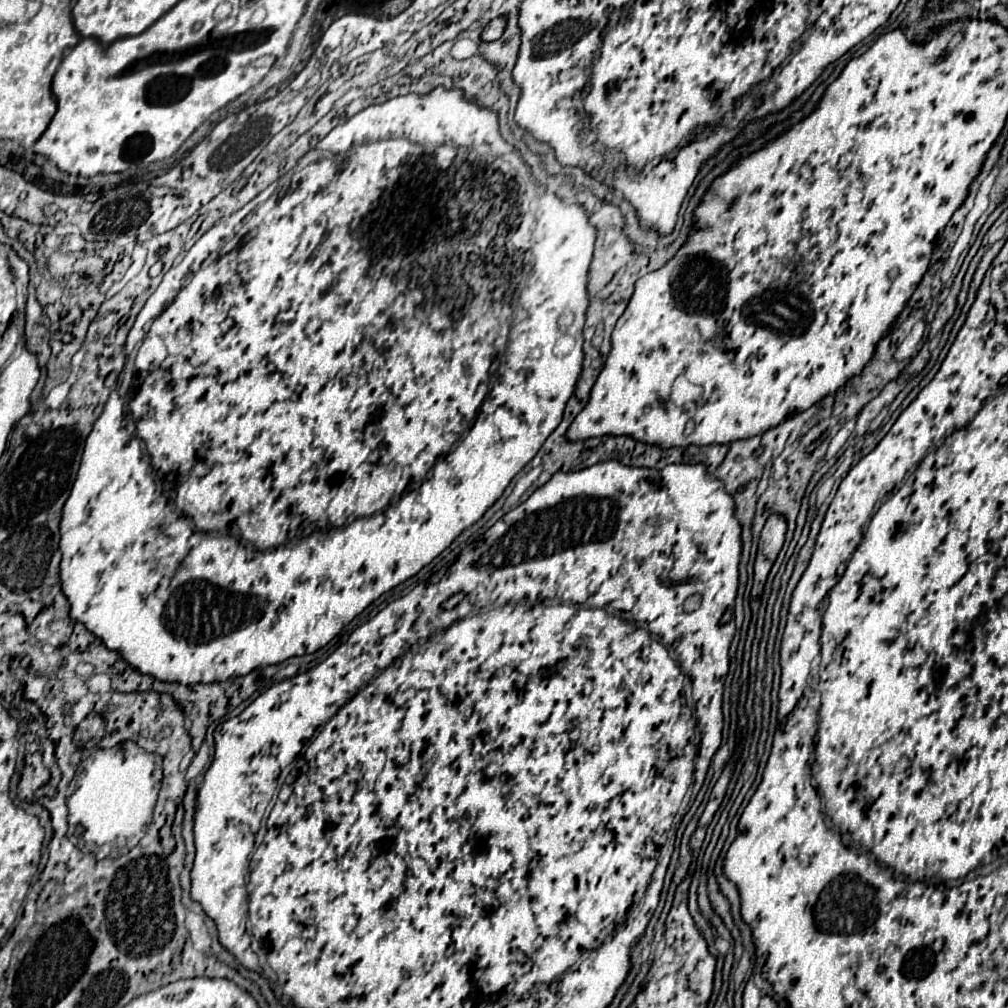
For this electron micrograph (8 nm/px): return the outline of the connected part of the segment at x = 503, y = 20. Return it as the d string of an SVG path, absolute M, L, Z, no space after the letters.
M505 15L495 17L495 19L491 19L491 21L487 23L487 27L483 29L481 39L483 39L483 41L495 41L495 39L505 31L505 27L507 27L507 17L505 17Z

